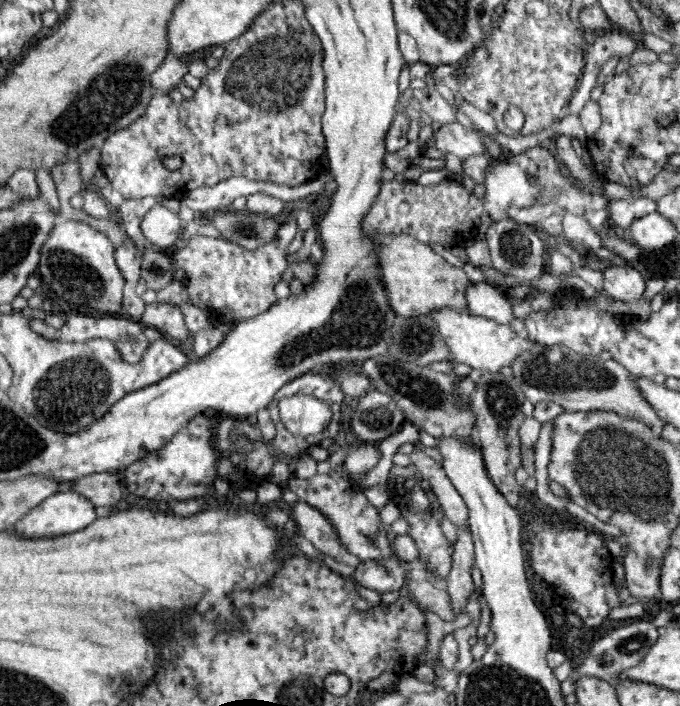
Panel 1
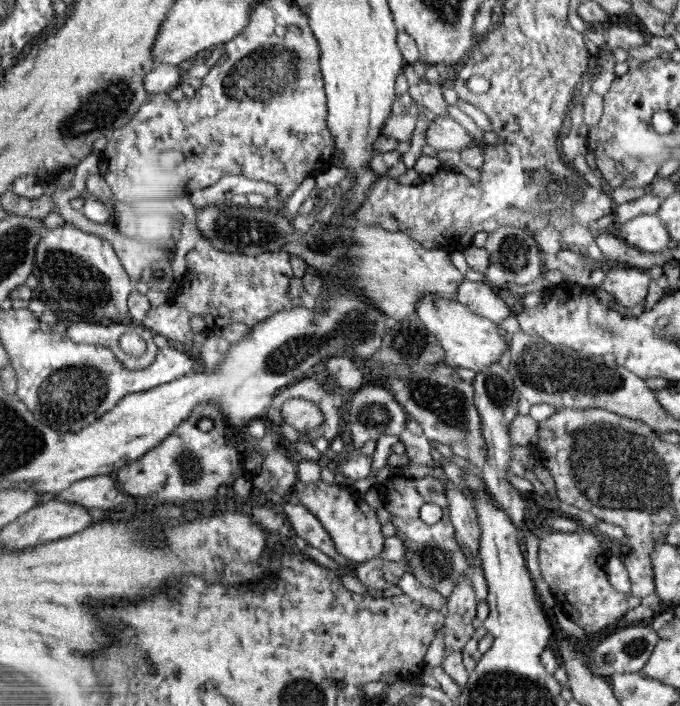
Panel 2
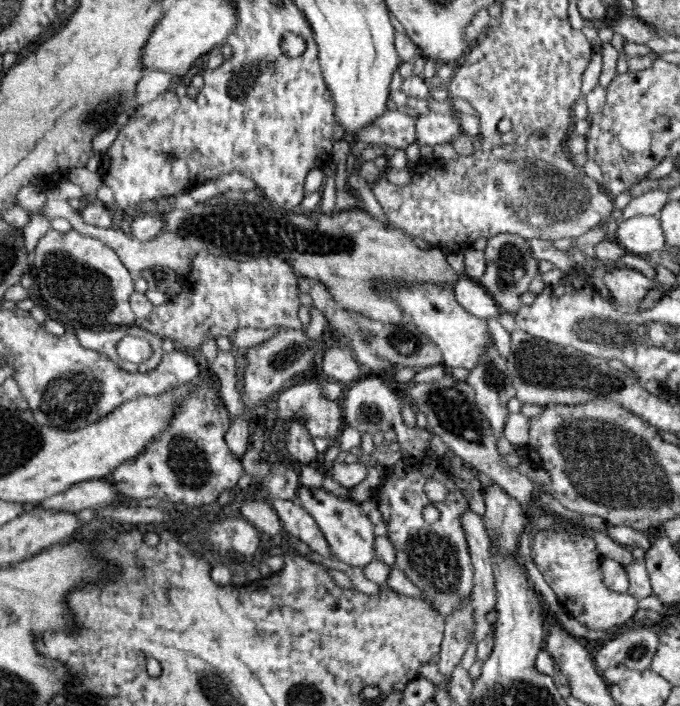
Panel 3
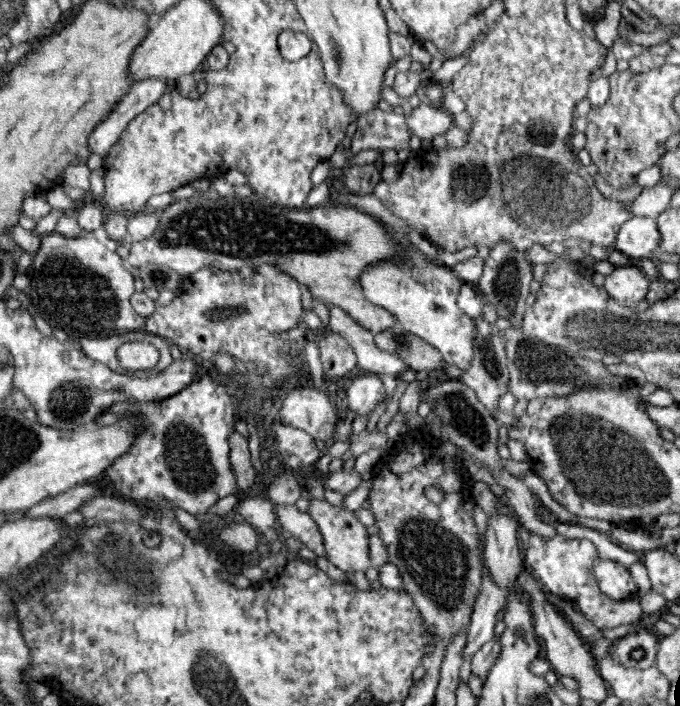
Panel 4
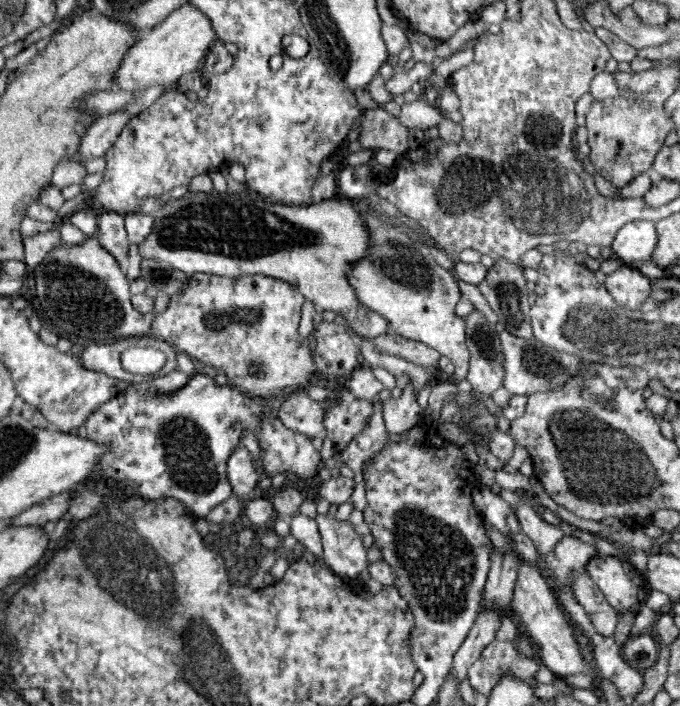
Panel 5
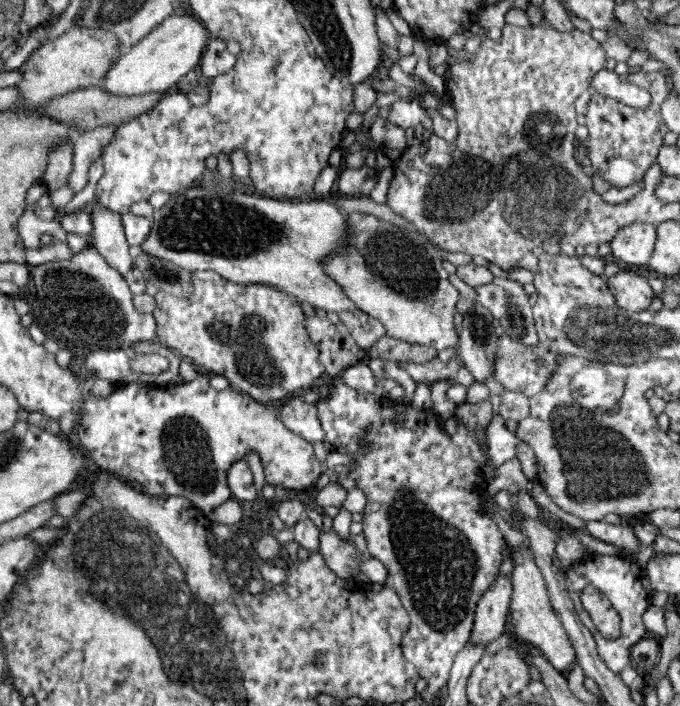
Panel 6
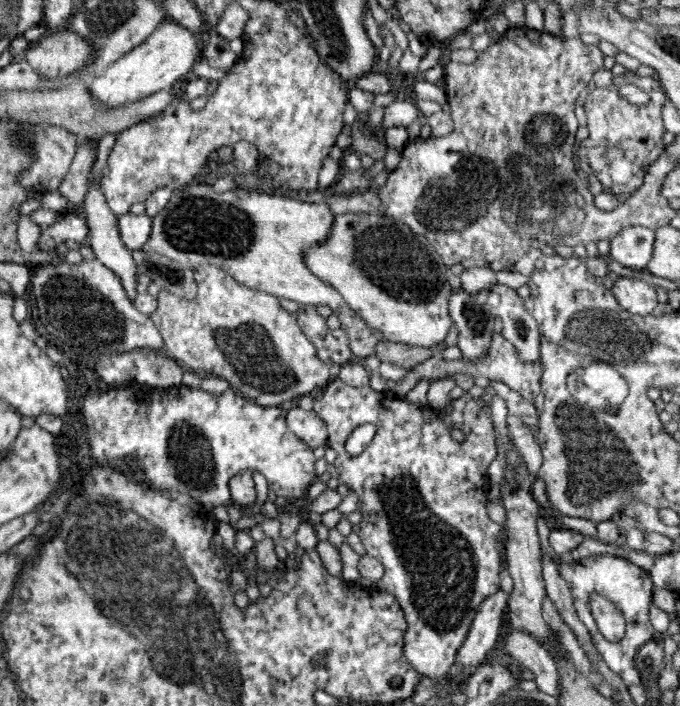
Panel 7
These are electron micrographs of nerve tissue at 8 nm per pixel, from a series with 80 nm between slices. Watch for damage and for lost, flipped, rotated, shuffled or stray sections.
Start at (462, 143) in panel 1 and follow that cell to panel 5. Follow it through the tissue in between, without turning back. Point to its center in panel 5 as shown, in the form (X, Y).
(413, 116)

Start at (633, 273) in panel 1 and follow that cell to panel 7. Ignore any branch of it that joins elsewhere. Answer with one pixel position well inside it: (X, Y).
(635, 295)

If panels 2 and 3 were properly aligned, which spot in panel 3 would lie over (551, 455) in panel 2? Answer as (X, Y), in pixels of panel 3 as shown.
(551, 455)

